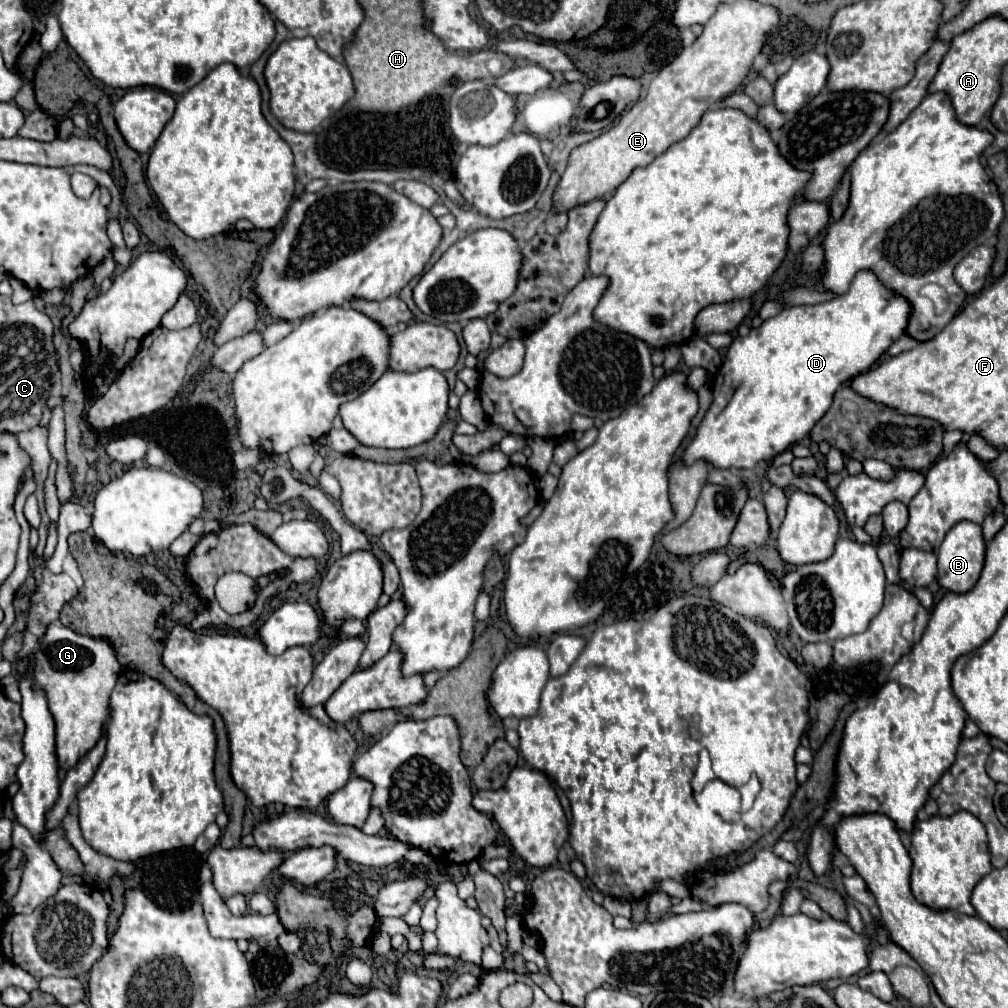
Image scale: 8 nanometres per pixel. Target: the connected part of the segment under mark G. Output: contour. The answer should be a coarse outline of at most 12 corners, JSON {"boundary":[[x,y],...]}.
{"boundary":[[51,622],[35,652],[57,760],[101,738],[121,666],[105,640]]}

